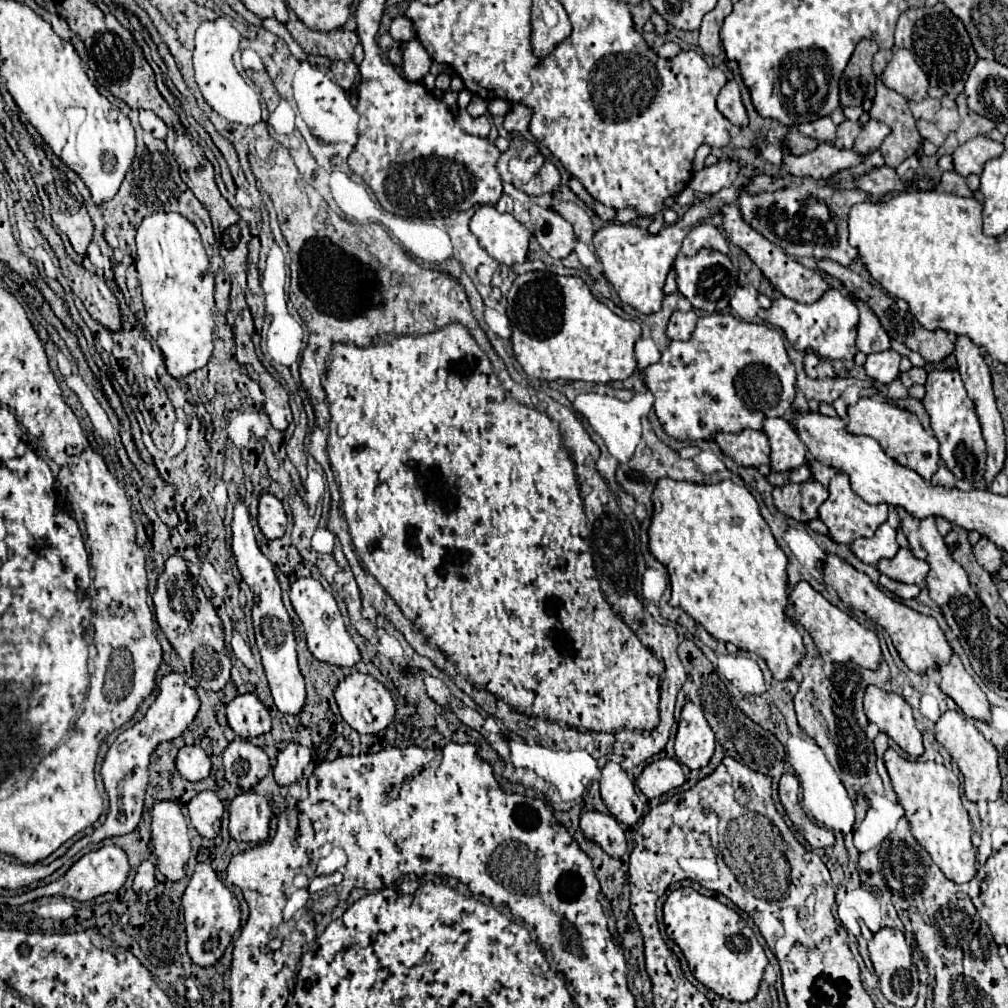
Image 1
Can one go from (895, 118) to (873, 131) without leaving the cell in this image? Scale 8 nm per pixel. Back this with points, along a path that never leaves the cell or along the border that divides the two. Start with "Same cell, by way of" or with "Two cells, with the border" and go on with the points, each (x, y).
Two cells, with the border (872, 118), (884, 122), (884, 124), (890, 127), (889, 134), (884, 138), (879, 150)

